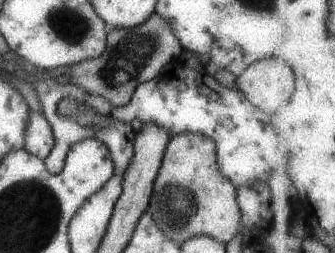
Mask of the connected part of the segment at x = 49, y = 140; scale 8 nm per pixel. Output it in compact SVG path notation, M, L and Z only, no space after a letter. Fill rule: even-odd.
M31 111L23 135L24 151L43 160L53 149L54 140L49 123L41 114Z

